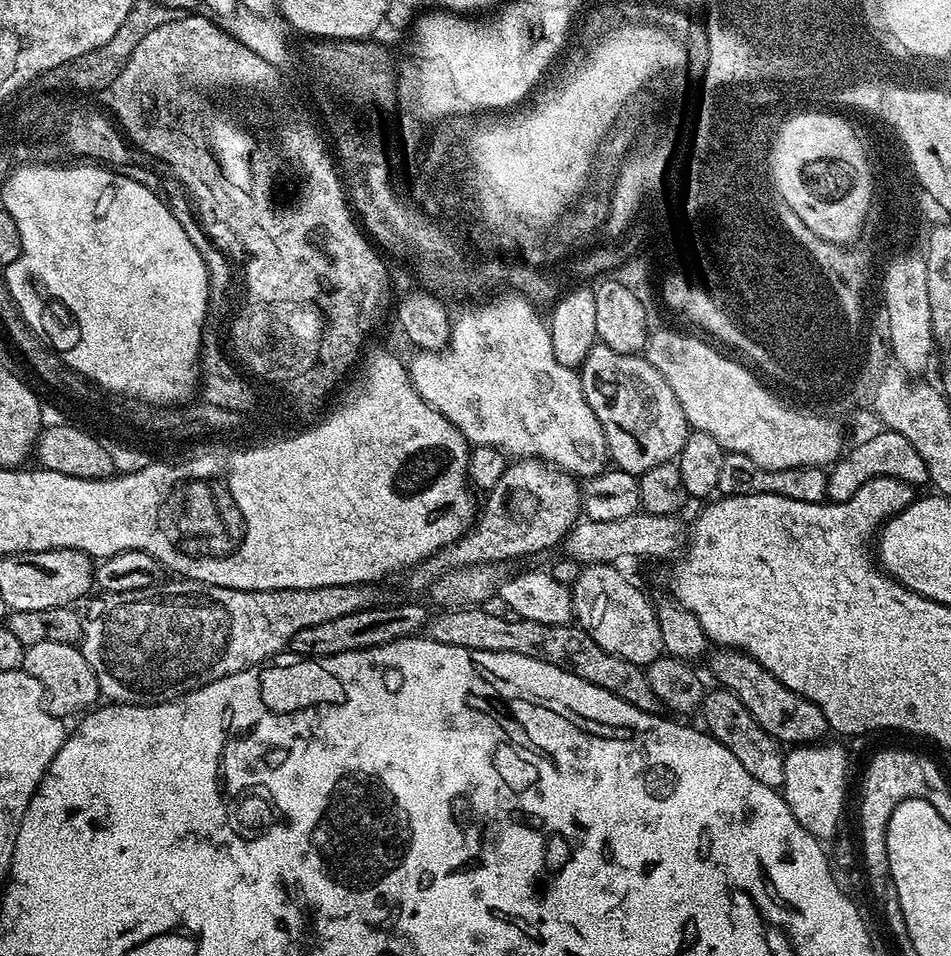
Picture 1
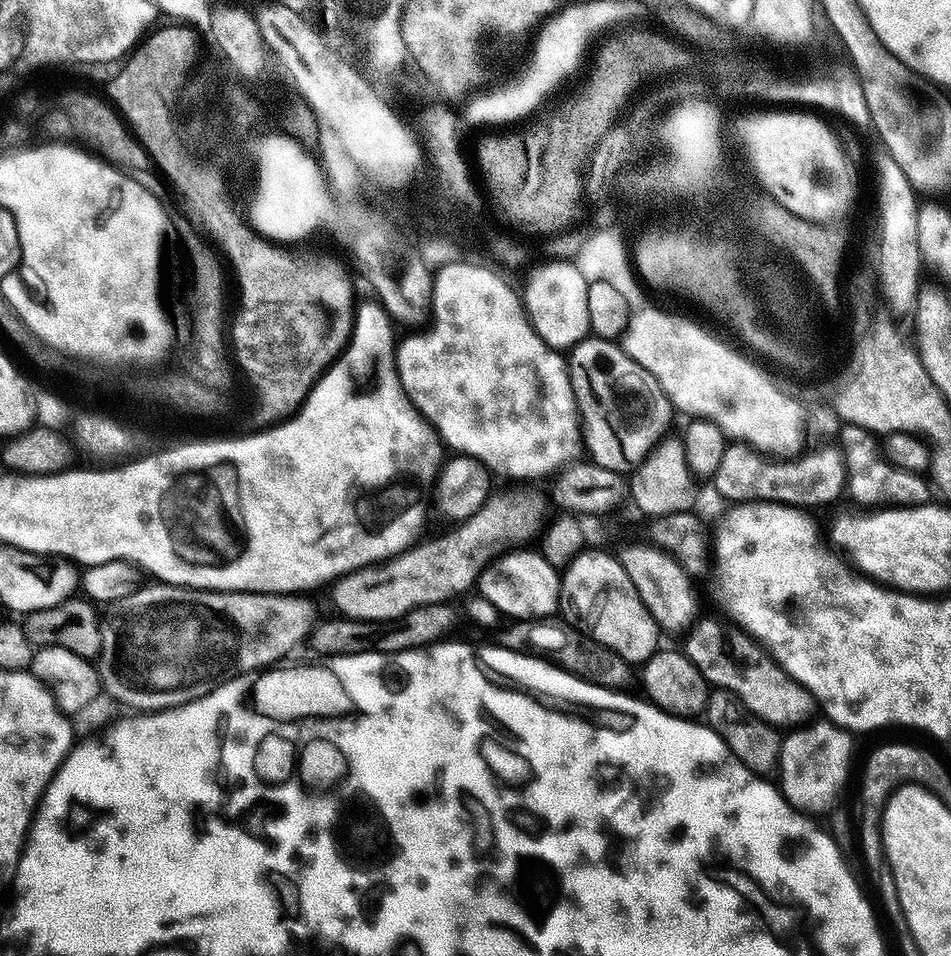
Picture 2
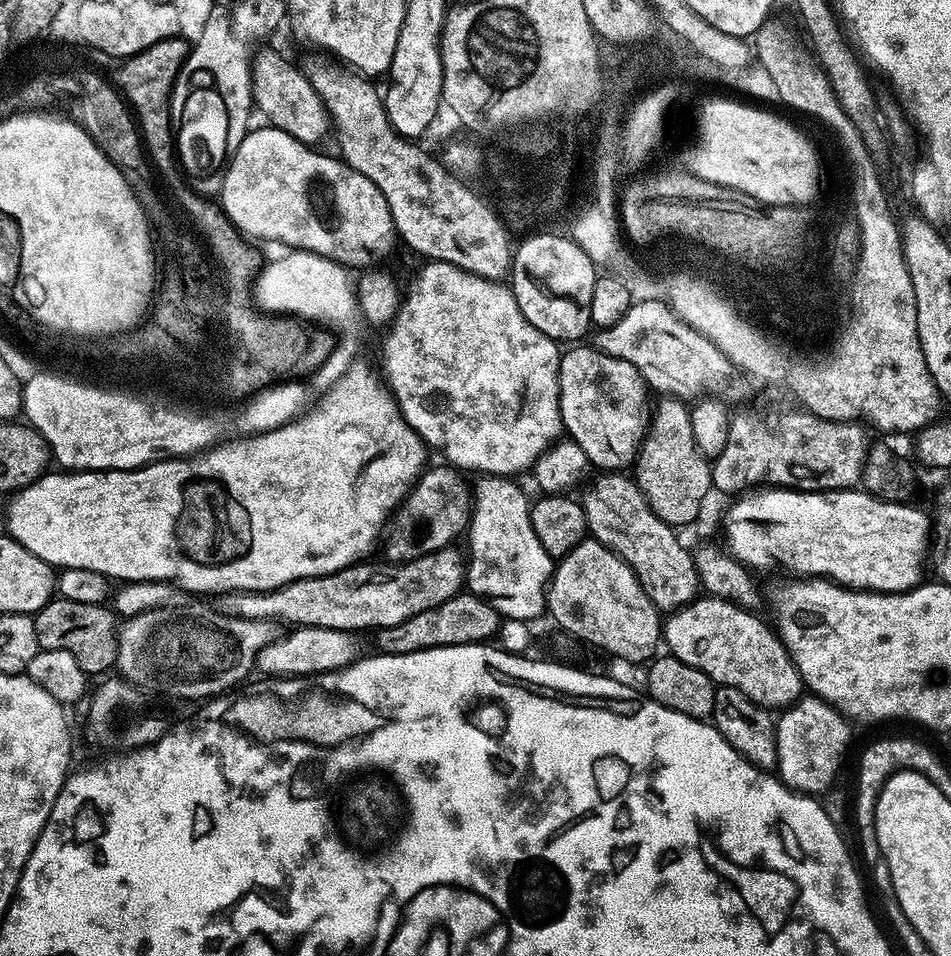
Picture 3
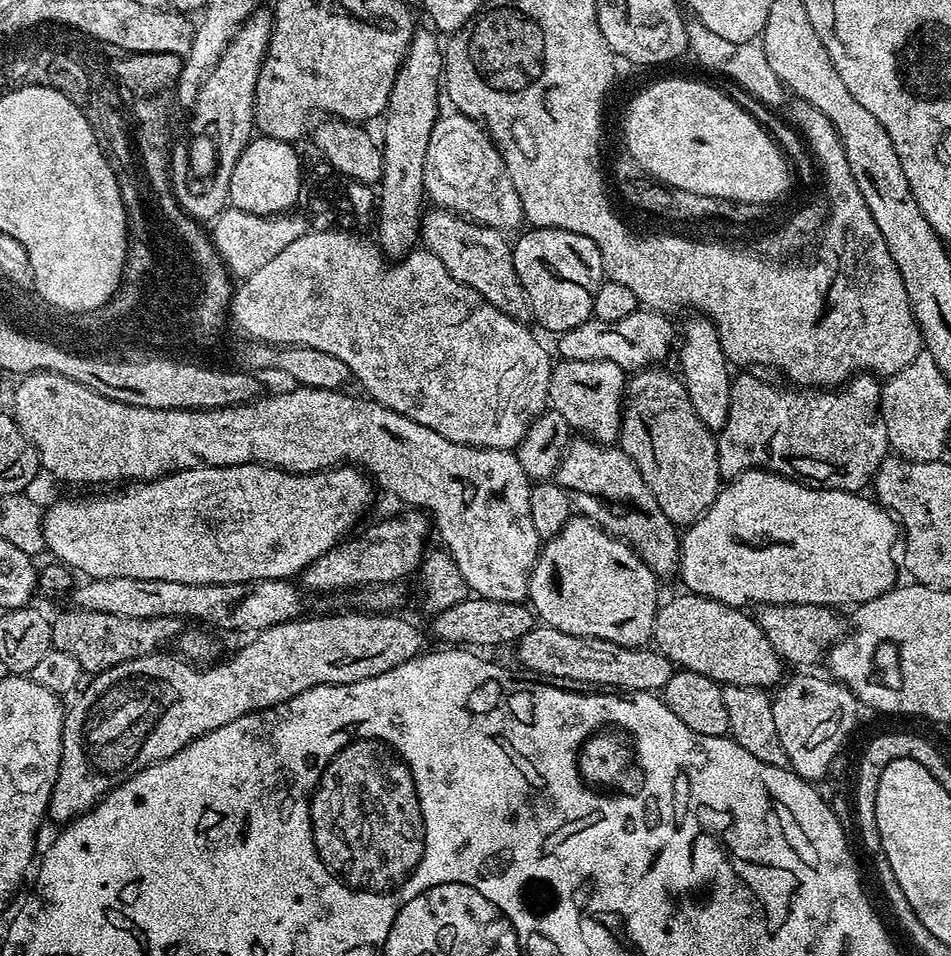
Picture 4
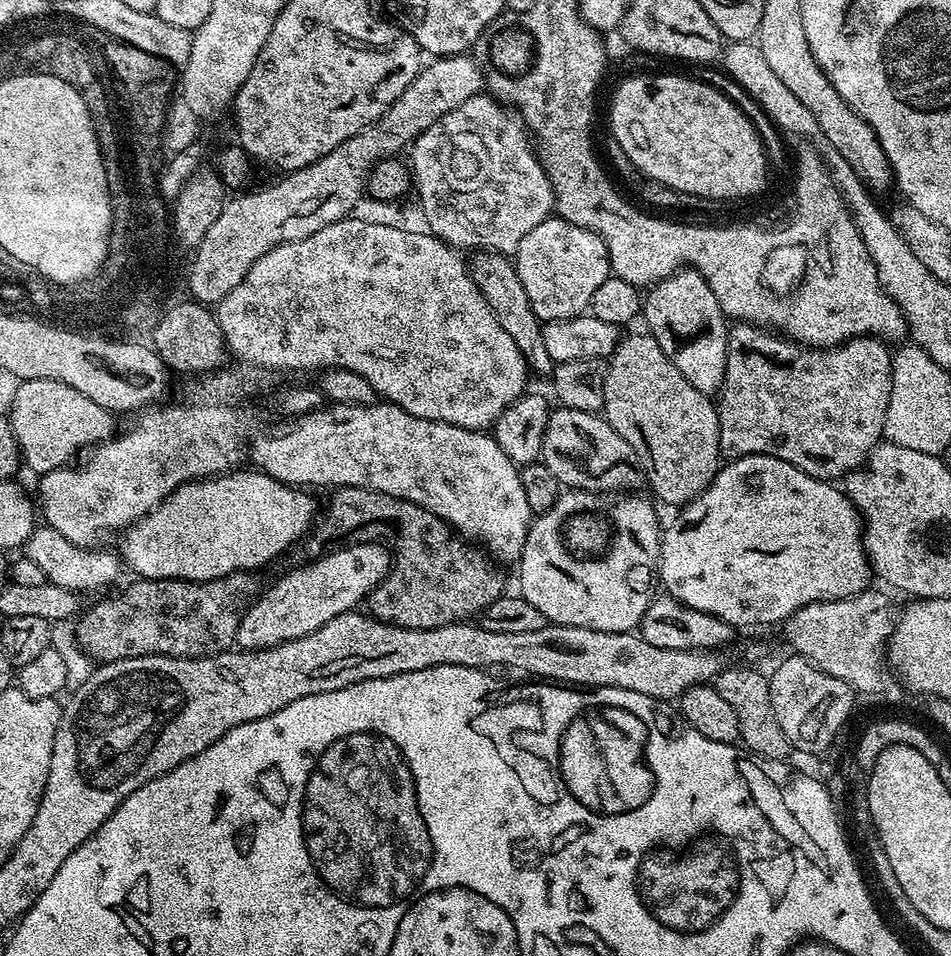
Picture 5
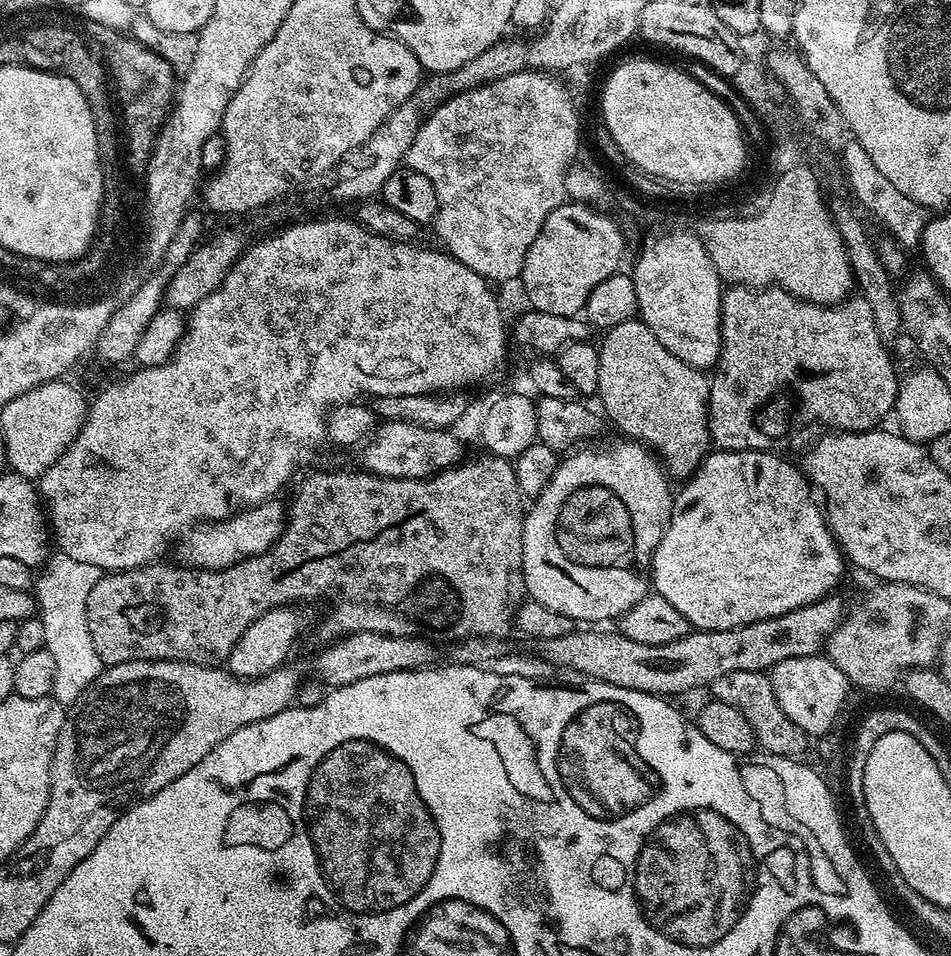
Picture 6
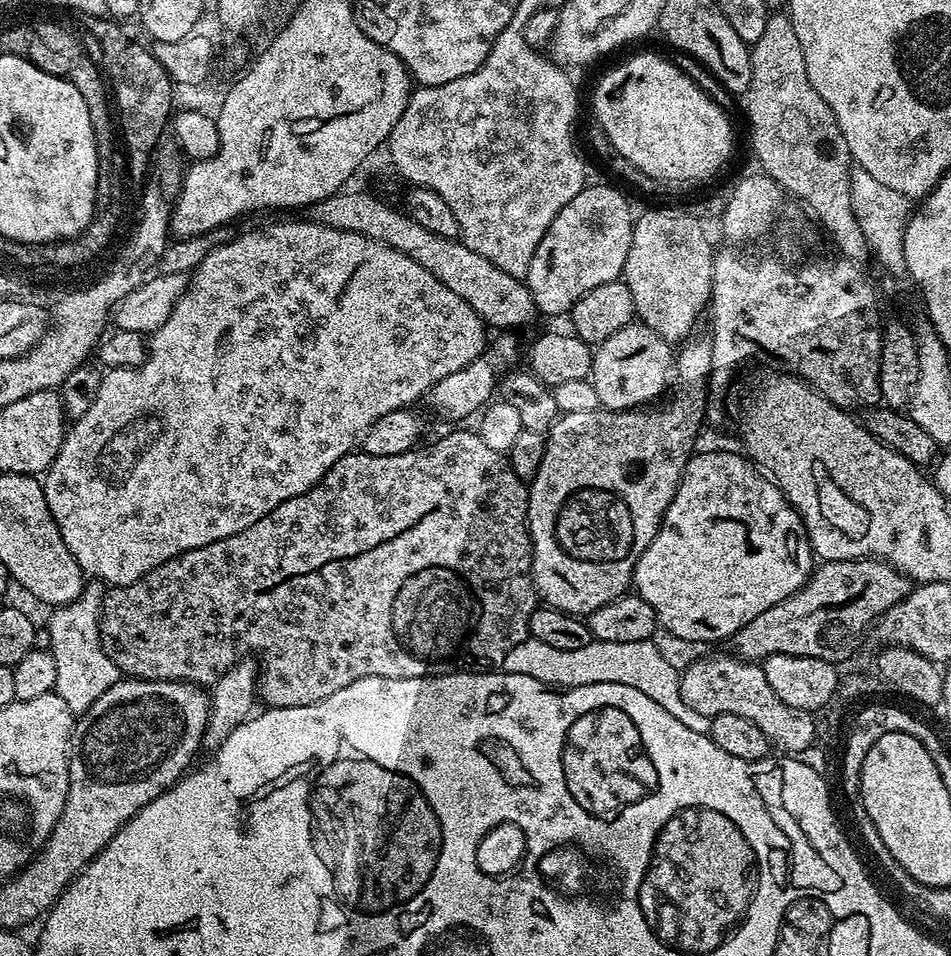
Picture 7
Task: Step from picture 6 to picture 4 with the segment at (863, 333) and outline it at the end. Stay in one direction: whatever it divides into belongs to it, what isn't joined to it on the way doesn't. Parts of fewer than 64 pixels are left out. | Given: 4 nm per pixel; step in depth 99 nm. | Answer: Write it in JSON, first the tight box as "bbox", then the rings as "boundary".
{"bbox":[716,374,890,493],"boundary":[[[857,374],[831,390],[803,386],[779,388],[756,376],[735,377],[730,390],[730,414],[726,414],[726,426],[716,436],[721,477],[729,481],[752,468],[763,468],[818,488],[859,493],[873,483],[876,471],[890,452],[886,422],[880,409],[881,385],[871,374]]]}

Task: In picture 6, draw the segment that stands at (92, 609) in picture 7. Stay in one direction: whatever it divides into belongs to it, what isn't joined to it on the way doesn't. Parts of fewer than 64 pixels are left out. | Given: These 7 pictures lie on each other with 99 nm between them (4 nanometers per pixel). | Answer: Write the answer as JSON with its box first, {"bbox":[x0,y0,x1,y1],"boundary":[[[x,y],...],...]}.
{"bbox":[34,552,104,706],"boundary":[[[61,552],[53,553],[42,571],[35,579],[34,595],[38,618],[44,627],[44,647],[54,657],[52,696],[59,704],[70,706],[102,671],[98,650],[94,650],[94,638],[90,638],[90,626],[86,622],[86,598],[90,598],[95,583],[104,573],[98,566],[78,562]]]}

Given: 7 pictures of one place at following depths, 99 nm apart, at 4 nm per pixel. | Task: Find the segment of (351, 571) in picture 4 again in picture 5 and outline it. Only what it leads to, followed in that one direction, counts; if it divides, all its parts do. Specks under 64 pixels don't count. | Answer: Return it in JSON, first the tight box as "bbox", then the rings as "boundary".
{"bbox":[235,543,392,652],"boundary":[[[349,543],[337,548],[340,549],[286,573],[265,592],[263,589],[243,609],[236,631],[235,647],[245,652],[273,648],[282,642],[302,638],[318,630],[318,626],[326,626],[330,618],[338,618],[338,614],[353,611],[363,600],[365,603],[392,569],[389,549],[381,543]]]}

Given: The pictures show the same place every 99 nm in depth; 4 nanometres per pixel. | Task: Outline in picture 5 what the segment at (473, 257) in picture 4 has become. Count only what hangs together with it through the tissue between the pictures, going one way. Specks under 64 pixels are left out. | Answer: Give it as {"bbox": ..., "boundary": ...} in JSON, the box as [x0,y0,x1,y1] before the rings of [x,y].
{"bbox":[470,251,554,377],"boundary":[[[477,251],[473,260],[470,260],[470,271],[472,280],[478,286],[482,298],[494,310],[494,318],[498,318],[498,323],[510,338],[518,345],[518,350],[522,350],[522,358],[526,358],[529,369],[540,376],[547,377],[551,373],[554,365],[550,354],[546,354],[546,345],[542,343],[541,321],[534,314],[530,306],[530,298],[526,298],[526,286],[522,286],[522,278],[518,278],[518,270],[515,263],[507,255],[499,252]]]}

